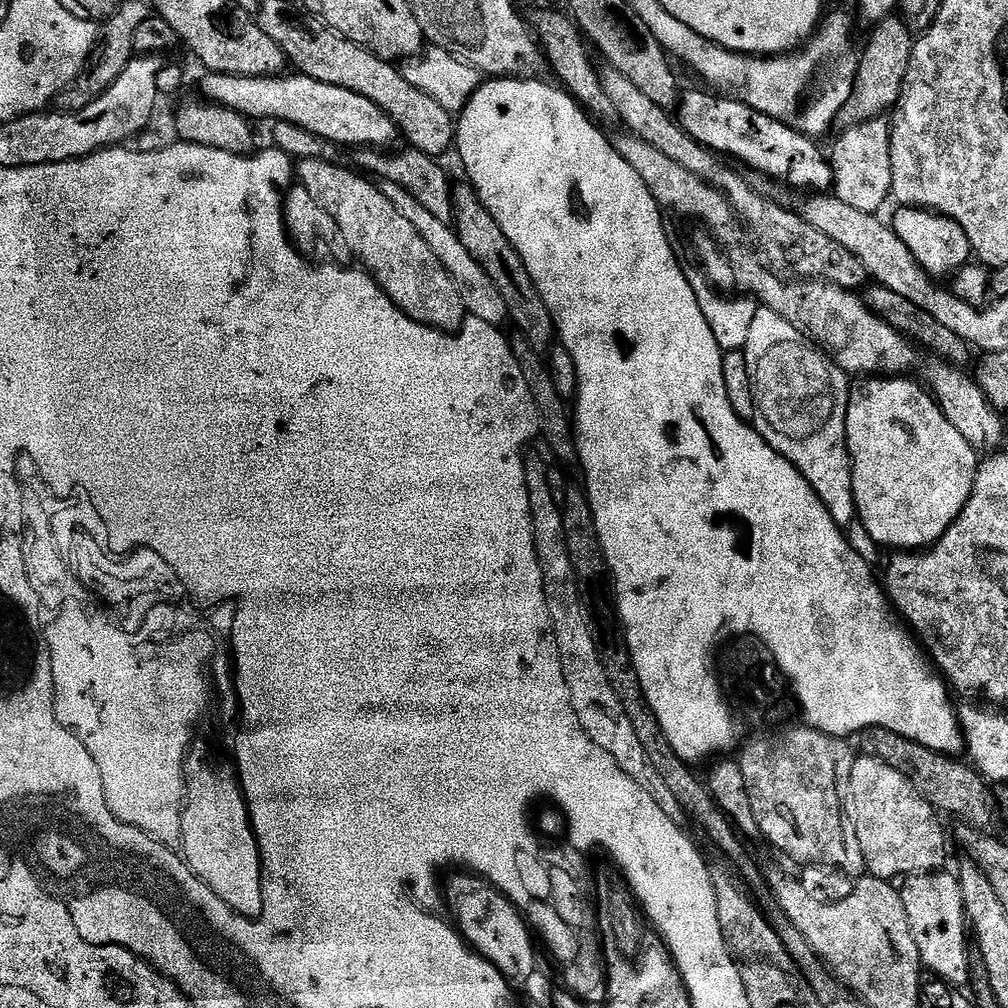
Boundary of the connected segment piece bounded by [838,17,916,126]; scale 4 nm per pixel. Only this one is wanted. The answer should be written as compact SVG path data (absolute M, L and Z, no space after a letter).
M886 17L875 23L864 53L858 56L853 93L850 94L849 101L846 102L838 117L839 123L843 123L844 126L860 124L879 117L881 114L887 113L899 101L904 70L908 67L908 56L912 53L913 46L911 42L904 40L903 34L906 34L906 38L916 38L916 36L913 29L907 26L904 32L900 32L900 30L892 32L896 38L888 40L886 26L888 26Z

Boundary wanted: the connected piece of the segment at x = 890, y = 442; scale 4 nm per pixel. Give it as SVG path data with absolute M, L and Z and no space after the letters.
M908 378L873 379L871 382L864 384L866 385L864 392L858 393L849 402L848 413L845 411L842 416L844 442L852 473L852 503L855 515L858 517L858 524L860 520L865 534L874 543L885 544L886 547L892 548L890 550L924 550L931 545L937 544L946 534L946 530L950 530L950 526L958 518L958 514L962 514L962 510L972 493L968 488L968 480L964 480L964 468L960 468L960 464L956 464L956 456L952 456L952 452L948 452L948 448L944 448L944 444L940 444L940 440L936 440L936 436L932 436L932 432L928 432L928 428L924 428L924 420L920 420L920 416L916 416L916 412L912 412L912 404L908 404L908 393L912 392L911 384L912 380Z

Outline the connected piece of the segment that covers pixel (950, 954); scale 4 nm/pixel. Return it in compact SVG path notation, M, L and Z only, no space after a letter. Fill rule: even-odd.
M897 890L894 894L894 904L898 906L899 916L908 916L912 912L912 920L916 920L913 928L912 940L920 955L920 963L925 969L931 971L933 977L944 972L939 979L945 981L952 976L949 985L960 986L965 979L969 979L970 970L970 944L967 939L960 937L960 907L962 896L901 896ZM920 936L948 936L948 940L920 940Z

